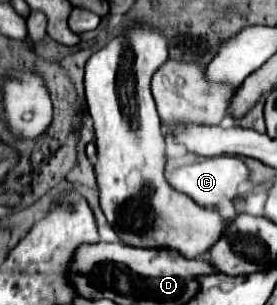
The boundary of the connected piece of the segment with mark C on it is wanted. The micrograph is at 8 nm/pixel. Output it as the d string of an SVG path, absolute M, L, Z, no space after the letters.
M214 156L214 158L202 158L200 162L176 168L168 172L166 178L174 190L190 196L198 206L214 208L220 200L224 198L234 200L238 196L238 186L248 180L248 168L236 156Z

